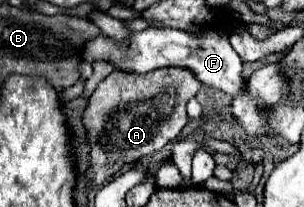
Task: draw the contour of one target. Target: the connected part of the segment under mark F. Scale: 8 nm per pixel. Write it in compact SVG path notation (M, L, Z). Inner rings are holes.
M146 28L142 32L132 32L130 36L120 40L98 34L88 42L84 42L82 58L84 62L104 60L122 72L138 72L138 74L166 66L186 68L204 86L218 88L230 96L238 96L240 92L244 92L246 86L242 78L242 60L230 46L226 32L206 32L204 36L192 36L188 32L180 32L174 28Z

